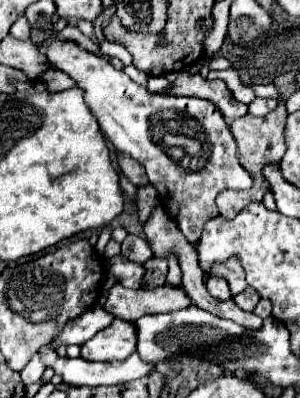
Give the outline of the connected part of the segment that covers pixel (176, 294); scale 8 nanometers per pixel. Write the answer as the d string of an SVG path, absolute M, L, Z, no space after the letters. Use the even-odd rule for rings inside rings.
M115 284L109 290L109 296L103 304L107 312L111 312L117 318L123 320L137 320L145 314L157 314L157 312L177 312L183 308L189 308L193 302L183 292L183 288L175 286L159 286L153 290L129 290L121 284Z

